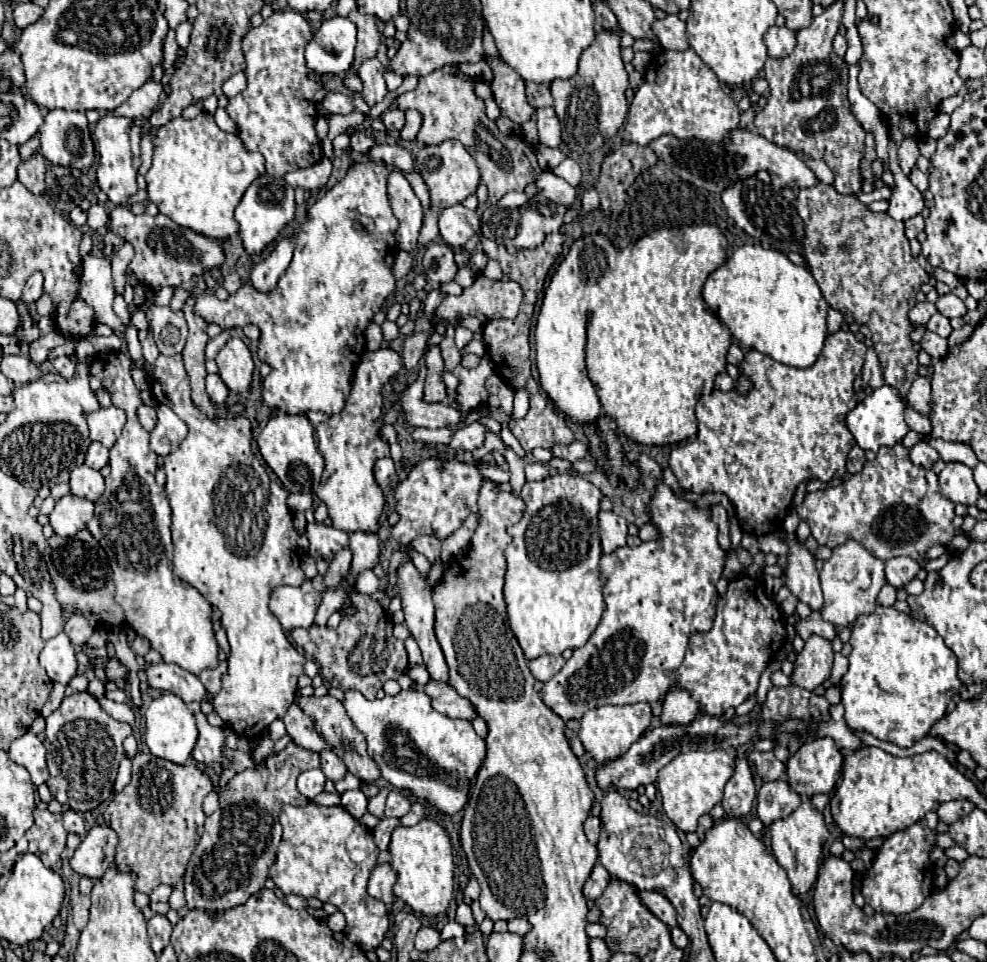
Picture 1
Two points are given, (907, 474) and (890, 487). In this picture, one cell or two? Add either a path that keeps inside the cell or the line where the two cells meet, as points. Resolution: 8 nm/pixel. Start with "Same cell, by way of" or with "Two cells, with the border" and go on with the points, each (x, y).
Same cell, by way of (895, 478)

